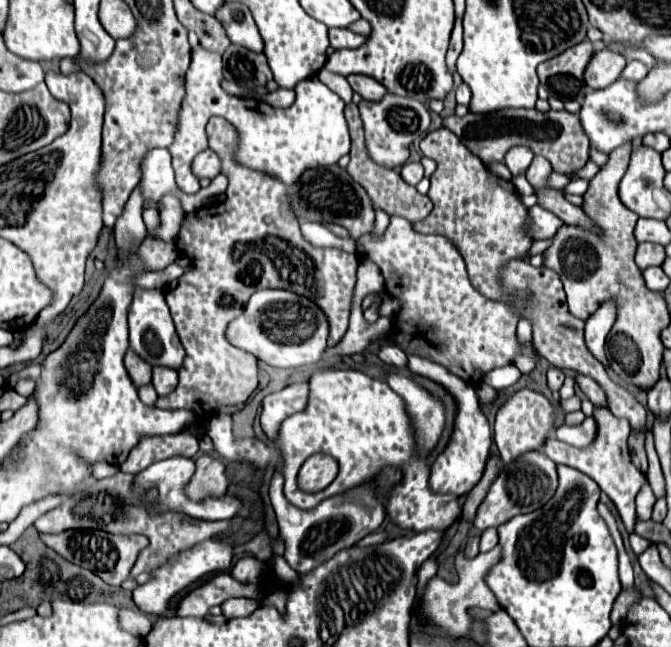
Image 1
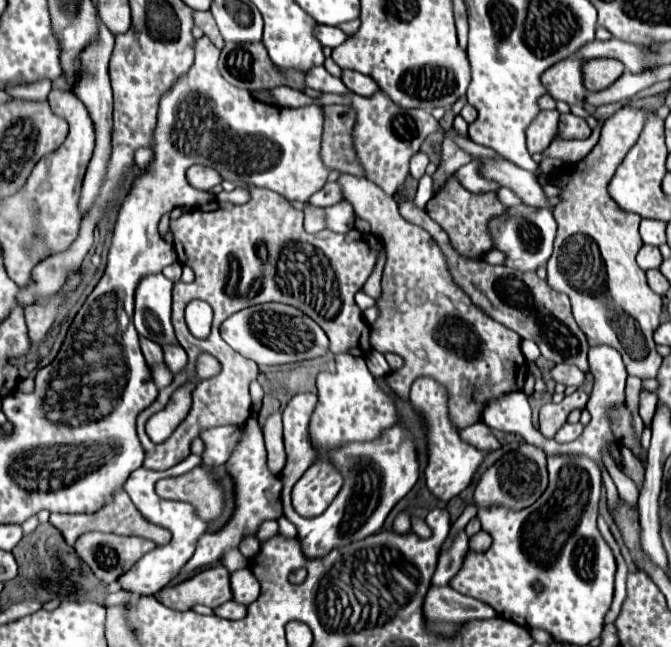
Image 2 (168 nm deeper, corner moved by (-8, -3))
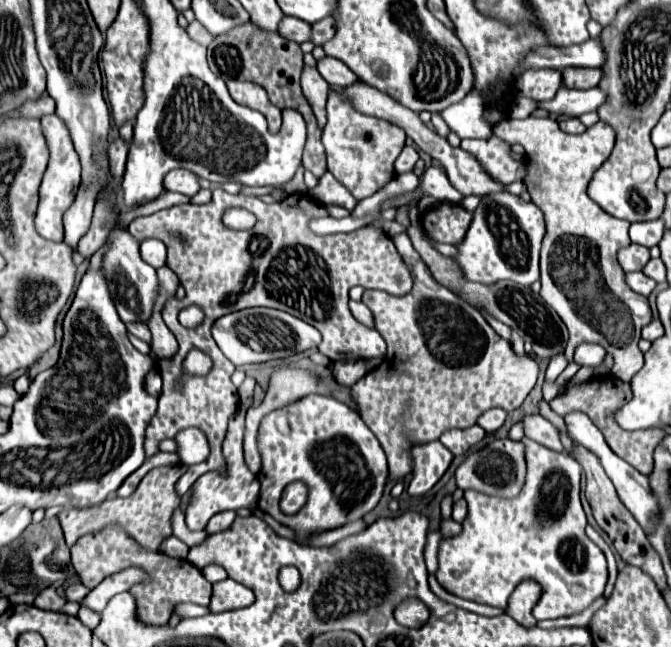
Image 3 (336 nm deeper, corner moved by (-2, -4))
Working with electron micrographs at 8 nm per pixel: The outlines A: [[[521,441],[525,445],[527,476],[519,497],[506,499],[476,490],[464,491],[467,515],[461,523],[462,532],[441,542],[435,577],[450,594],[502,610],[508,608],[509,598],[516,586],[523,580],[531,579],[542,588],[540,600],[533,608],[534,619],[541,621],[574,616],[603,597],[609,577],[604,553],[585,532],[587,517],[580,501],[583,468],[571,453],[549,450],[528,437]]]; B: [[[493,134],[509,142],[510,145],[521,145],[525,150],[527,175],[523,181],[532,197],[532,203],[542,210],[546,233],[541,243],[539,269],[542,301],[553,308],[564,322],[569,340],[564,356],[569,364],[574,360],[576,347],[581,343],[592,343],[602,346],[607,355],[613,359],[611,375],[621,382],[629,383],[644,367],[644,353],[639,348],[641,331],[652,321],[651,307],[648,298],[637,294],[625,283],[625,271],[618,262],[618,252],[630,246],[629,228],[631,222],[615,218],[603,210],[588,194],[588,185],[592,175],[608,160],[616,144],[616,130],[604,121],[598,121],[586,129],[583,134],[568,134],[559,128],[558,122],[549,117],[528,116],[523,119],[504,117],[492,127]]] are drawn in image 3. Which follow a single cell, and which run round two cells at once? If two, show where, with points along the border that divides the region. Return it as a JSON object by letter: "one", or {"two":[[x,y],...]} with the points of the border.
{"A":"one","B":"one"}

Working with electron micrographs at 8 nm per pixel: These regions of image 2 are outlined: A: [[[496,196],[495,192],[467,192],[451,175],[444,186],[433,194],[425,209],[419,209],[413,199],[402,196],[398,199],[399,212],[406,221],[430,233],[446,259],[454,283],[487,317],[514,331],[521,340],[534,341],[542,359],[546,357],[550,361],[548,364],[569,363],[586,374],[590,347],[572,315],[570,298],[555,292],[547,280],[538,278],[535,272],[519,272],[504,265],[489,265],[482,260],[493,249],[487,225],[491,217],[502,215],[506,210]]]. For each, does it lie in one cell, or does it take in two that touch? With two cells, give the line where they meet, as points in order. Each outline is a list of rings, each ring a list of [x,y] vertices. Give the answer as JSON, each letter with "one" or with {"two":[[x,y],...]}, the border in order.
{"A":{"two":[[425,209],[424,211],[446,234],[456,251],[463,256],[481,259]]}}

